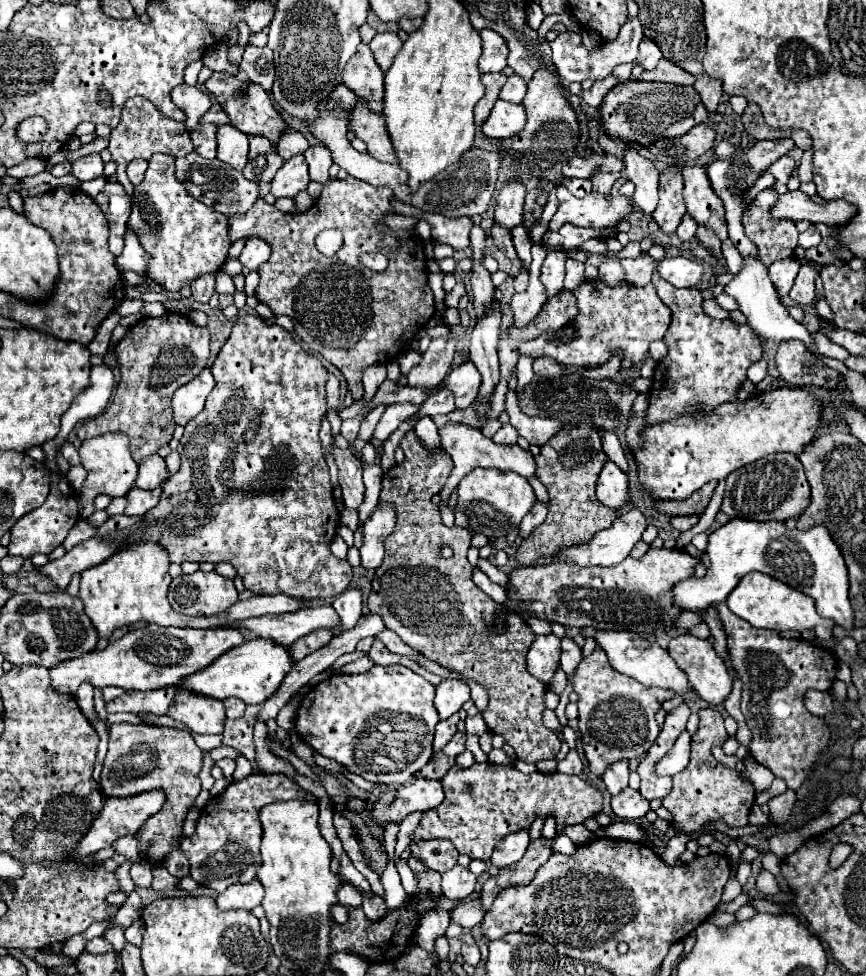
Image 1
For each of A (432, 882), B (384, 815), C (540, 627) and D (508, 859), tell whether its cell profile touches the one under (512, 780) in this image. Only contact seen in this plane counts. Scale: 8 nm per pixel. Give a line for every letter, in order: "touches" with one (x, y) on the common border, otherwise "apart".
A: apart
B: touches (441, 802)
C: apart
D: touches (503, 838)

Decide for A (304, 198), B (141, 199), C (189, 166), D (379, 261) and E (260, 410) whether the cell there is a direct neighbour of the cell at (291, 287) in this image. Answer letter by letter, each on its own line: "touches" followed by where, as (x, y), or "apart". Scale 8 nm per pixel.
A: touches (305, 210)
B: touches (228, 229)
C: touches (247, 212)
D: touches (368, 267)
E: touches (302, 343)

